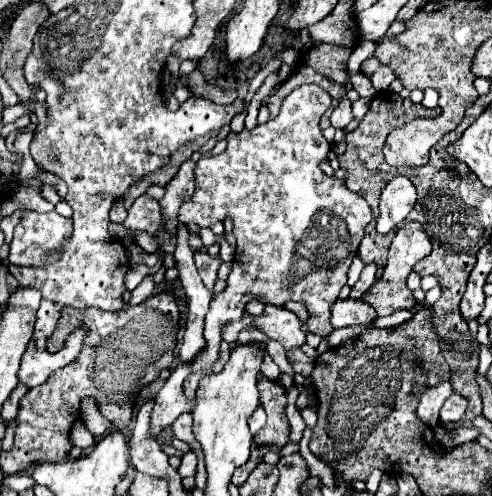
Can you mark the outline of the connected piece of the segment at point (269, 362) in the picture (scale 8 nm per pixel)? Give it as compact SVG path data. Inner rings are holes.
M265 354L265 358L263 361L263 364L261 365L261 373L265 377L277 380L277 378L280 375L280 369L279 367L273 362L272 358L269 356L269 354Z

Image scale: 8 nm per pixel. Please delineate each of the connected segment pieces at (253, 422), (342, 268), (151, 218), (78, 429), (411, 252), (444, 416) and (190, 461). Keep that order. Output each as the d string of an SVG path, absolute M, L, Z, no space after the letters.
M259 406L248 420L249 429L253 436L265 426L266 419L267 416L265 410L262 406Z
M303 84L295 88L285 100L283 100L283 112L279 112L277 118L269 120L267 124L257 124L253 130L243 132L229 132L227 136L227 150L219 156L201 158L195 168L195 194L189 202L181 206L179 220L181 222L193 222L201 228L225 222L227 216L233 218L233 234L236 238L236 251L234 255L233 270L227 278L227 288L217 294L211 300L211 310L207 312L205 320L205 348L195 356L195 360L189 360L187 364L179 362L177 368L173 368L169 380L161 388L155 400L155 408L151 414L151 434L157 436L163 428L171 426L181 414L193 412L195 400L187 400L183 382L191 372L211 372L213 364L219 360L219 346L221 346L221 330L223 324L229 324L231 320L239 320L243 316L245 304L253 298L281 306L287 300L303 302L309 310L311 318L303 324L305 332L315 332L319 336L327 336L333 332L333 326L329 322L329 308L337 300L341 288L347 284L347 270L355 258L355 252L359 248L359 242L363 238L365 226L371 222L371 208L369 204L355 192L351 192L343 180L331 178L323 174L319 164L323 160L329 160L331 142L323 138L323 132L319 126L321 117L331 106L331 96L315 84Z
M139 196L131 210L127 210L127 218L125 218L125 228L129 230L145 230L149 234L155 234L159 224L161 224L161 208L159 202L149 198L149 196Z
M77 422L71 430L71 440L73 440L73 446L93 446L93 436L91 432L85 428L83 422Z
M407 222L401 224L401 228L397 230L391 248L389 248L389 260L383 268L383 276L363 294L363 300L367 304L371 304L377 312L377 316L387 316L393 314L397 310L413 310L417 300L413 296L413 290L407 288L407 276L413 272L413 266L423 260L425 256L429 256L433 250L433 240L429 238L429 234L425 232L421 222Z
M451 394L451 396L445 400L445 404L443 404L441 412L439 412L439 414L441 414L441 424L457 424L457 422L463 418L465 408L467 408L465 396Z
M185 453L181 458L181 464L177 471L183 478L195 476L198 464L198 458L195 453Z

